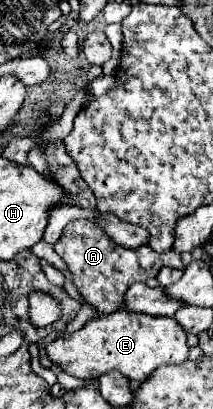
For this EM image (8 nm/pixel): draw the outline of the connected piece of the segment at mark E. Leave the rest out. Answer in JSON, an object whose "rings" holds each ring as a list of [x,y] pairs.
{"rings":[[[121,309],[121,311],[109,313],[109,315],[95,317],[95,319],[87,321],[79,331],[67,333],[67,335],[59,337],[57,341],[49,343],[47,355],[49,355],[51,363],[59,365],[67,375],[73,375],[73,377],[79,377],[79,379],[97,381],[103,373],[115,369],[115,371],[121,371],[123,375],[127,375],[129,379],[145,381],[159,365],[183,363],[189,355],[189,347],[187,347],[187,335],[185,335],[183,327],[173,317],[151,317],[151,315]]]}

